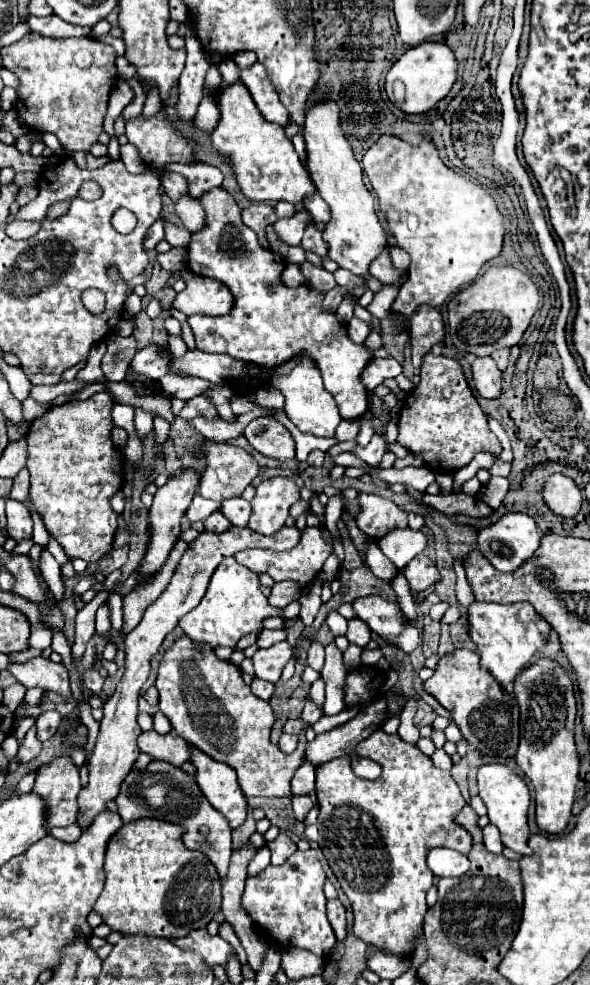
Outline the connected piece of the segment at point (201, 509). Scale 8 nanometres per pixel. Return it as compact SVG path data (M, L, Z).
M196 493L190 509L186 511L186 517L188 517L190 521L204 521L204 519L210 517L214 511L220 511L220 507L222 507L222 503L210 501L210 499L202 499L202 495Z

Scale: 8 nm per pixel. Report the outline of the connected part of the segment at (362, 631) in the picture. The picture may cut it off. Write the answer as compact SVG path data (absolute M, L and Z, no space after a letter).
M352 619L348 623L348 633L346 633L346 639L350 643L356 643L360 647L366 647L368 641L370 641L370 629L360 621L360 619Z

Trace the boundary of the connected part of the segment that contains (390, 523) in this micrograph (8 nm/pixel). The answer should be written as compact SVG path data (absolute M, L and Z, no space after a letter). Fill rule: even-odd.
M360 493L358 499L362 503L362 513L358 515L356 523L360 531L372 539L382 539L392 529L408 527L408 513L394 501L372 493Z

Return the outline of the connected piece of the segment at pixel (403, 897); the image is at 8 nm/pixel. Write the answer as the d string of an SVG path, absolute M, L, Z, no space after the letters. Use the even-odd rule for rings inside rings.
M376 729L368 739L356 745L354 753L376 761L382 767L382 773L374 781L360 779L352 771L350 755L332 759L316 771L316 797L320 807L318 845L352 903L354 935L366 945L408 959L422 937L422 921L428 911L426 893L432 887L432 871L426 865L428 851L434 847L448 847L468 855L472 847L470 833L456 823L456 815L466 801L448 771L436 769L430 757L426 757L416 745L402 741L398 735L386 735L382 729Z

